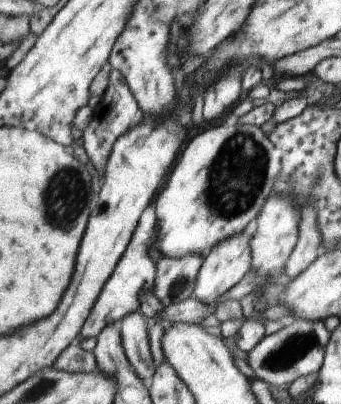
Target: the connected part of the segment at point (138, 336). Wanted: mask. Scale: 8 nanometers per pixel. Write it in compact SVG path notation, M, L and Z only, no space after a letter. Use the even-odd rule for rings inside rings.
M142 311L129 314L120 323L123 347L129 363L138 378L150 386L154 368L148 339L149 326L150 322Z

